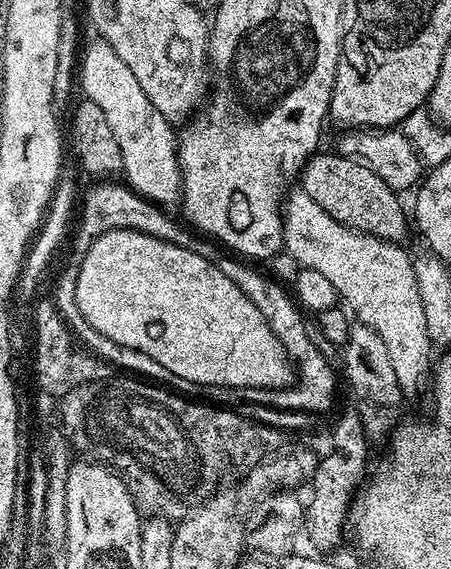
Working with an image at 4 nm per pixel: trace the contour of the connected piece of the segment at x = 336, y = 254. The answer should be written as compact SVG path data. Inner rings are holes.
M300 187L293 188L291 192L287 194L286 200L282 206L282 212L284 215L284 249L293 256L303 268L322 271L322 275L326 275L326 279L330 279L330 283L334 283L337 298L347 306L351 316L355 318L359 324L368 325L374 331L378 331L382 343L386 343L386 355L390 355L390 364L394 367L394 375L398 375L400 388L404 390L405 394L412 395L412 392L414 392L423 381L425 384L426 378L429 376L430 366L434 361L434 353L432 357L434 346L430 335L426 331L426 315L422 311L422 295L418 295L418 279L414 279L414 267L412 266L410 253L407 253L404 249L400 249L404 247L401 247L395 241L383 241L374 235L360 233L357 229L351 229L342 223L338 223L338 219L334 219L334 215L326 215L326 211L322 211L322 207L318 207L318 203L314 203L314 199L310 199L310 195L306 195L303 188Z

